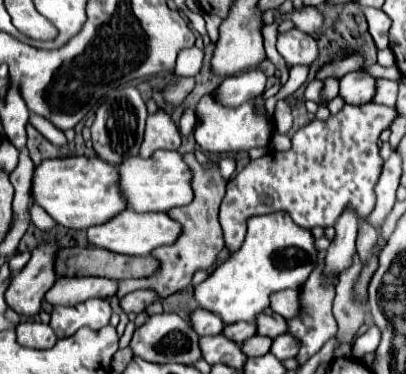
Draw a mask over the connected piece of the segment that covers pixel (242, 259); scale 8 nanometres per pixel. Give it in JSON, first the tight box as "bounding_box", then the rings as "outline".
{"bounding_box":[194,212,318,324],"outline":[[[286,212],[254,216],[248,220],[248,234],[242,248],[194,288],[194,298],[204,310],[218,314],[226,324],[240,320],[256,322],[258,314],[270,306],[270,294],[286,288],[302,288],[316,266],[318,248],[310,230],[298,226]]]}

